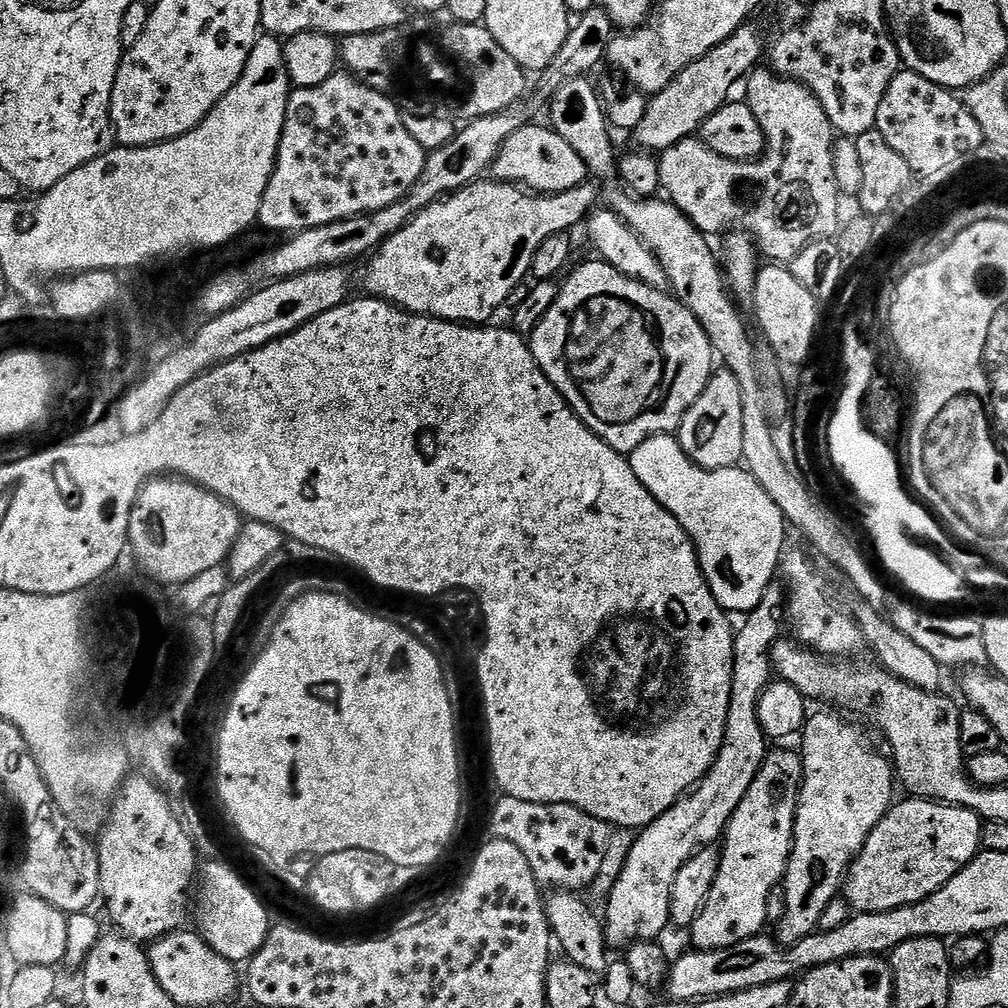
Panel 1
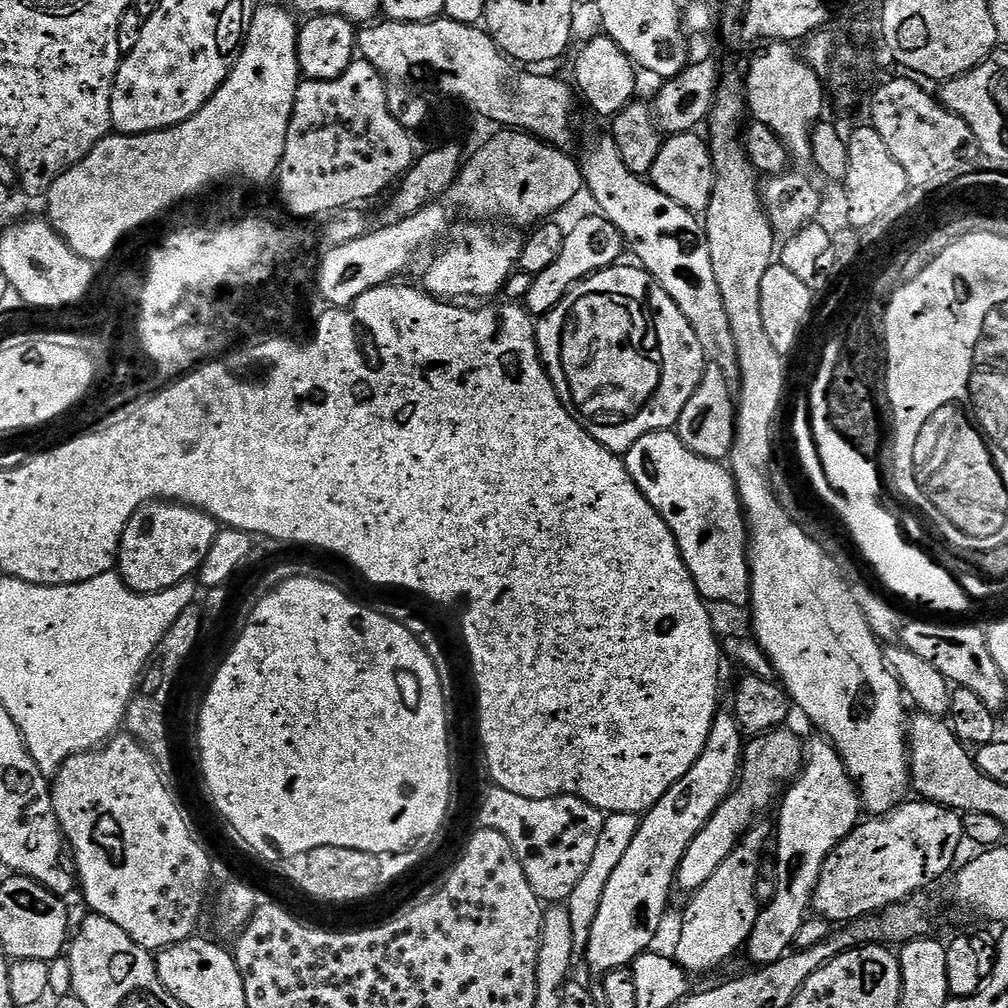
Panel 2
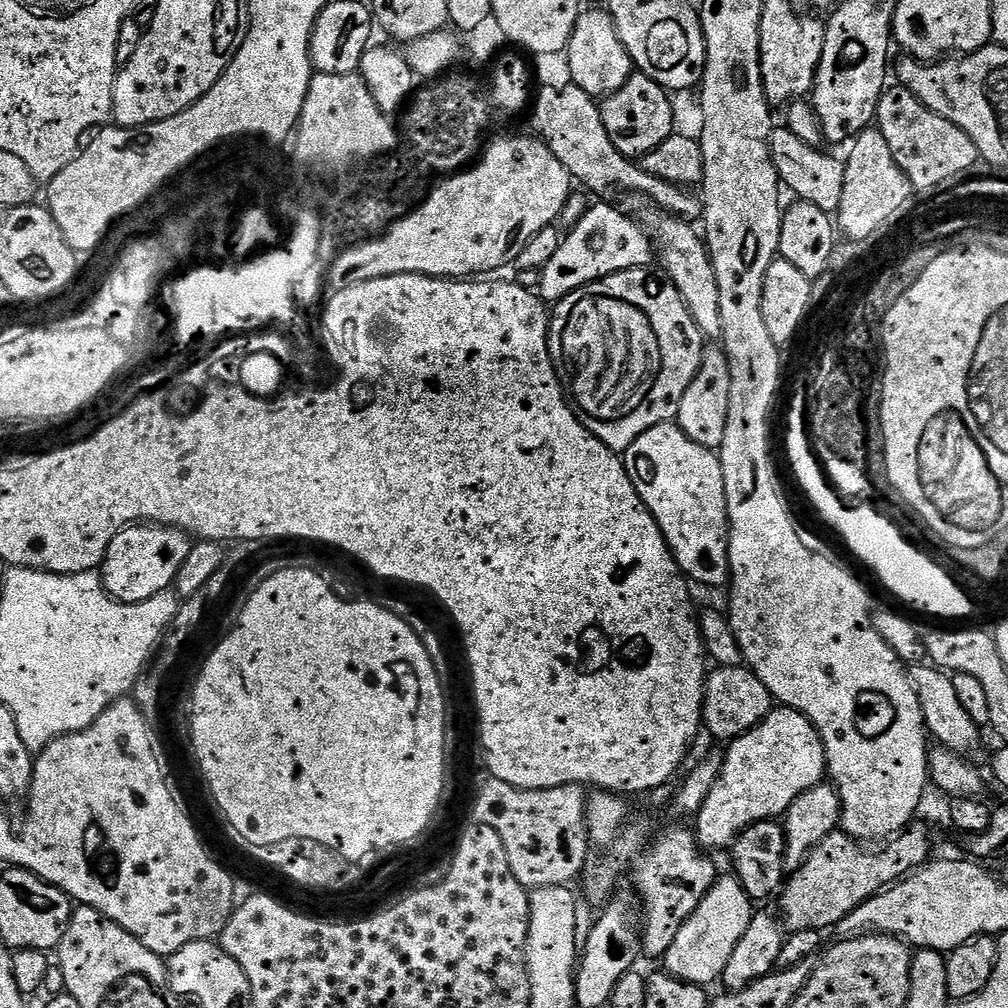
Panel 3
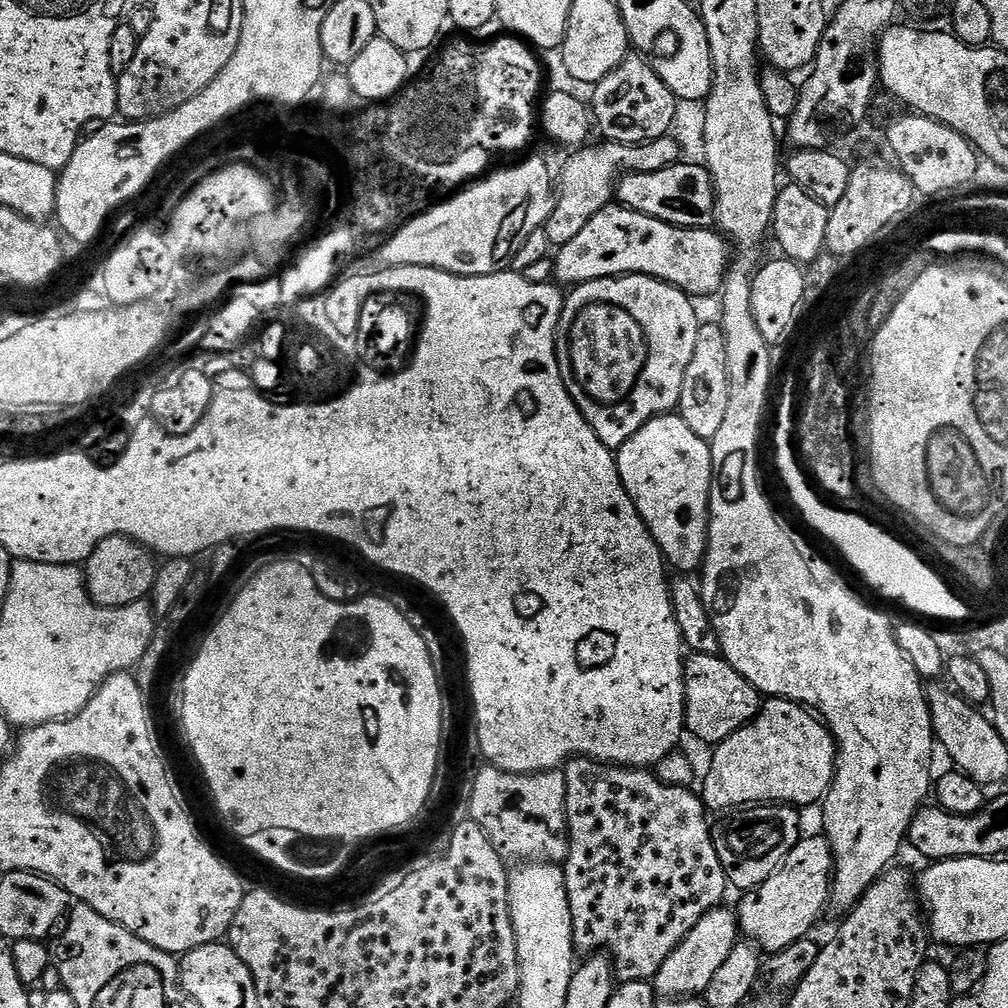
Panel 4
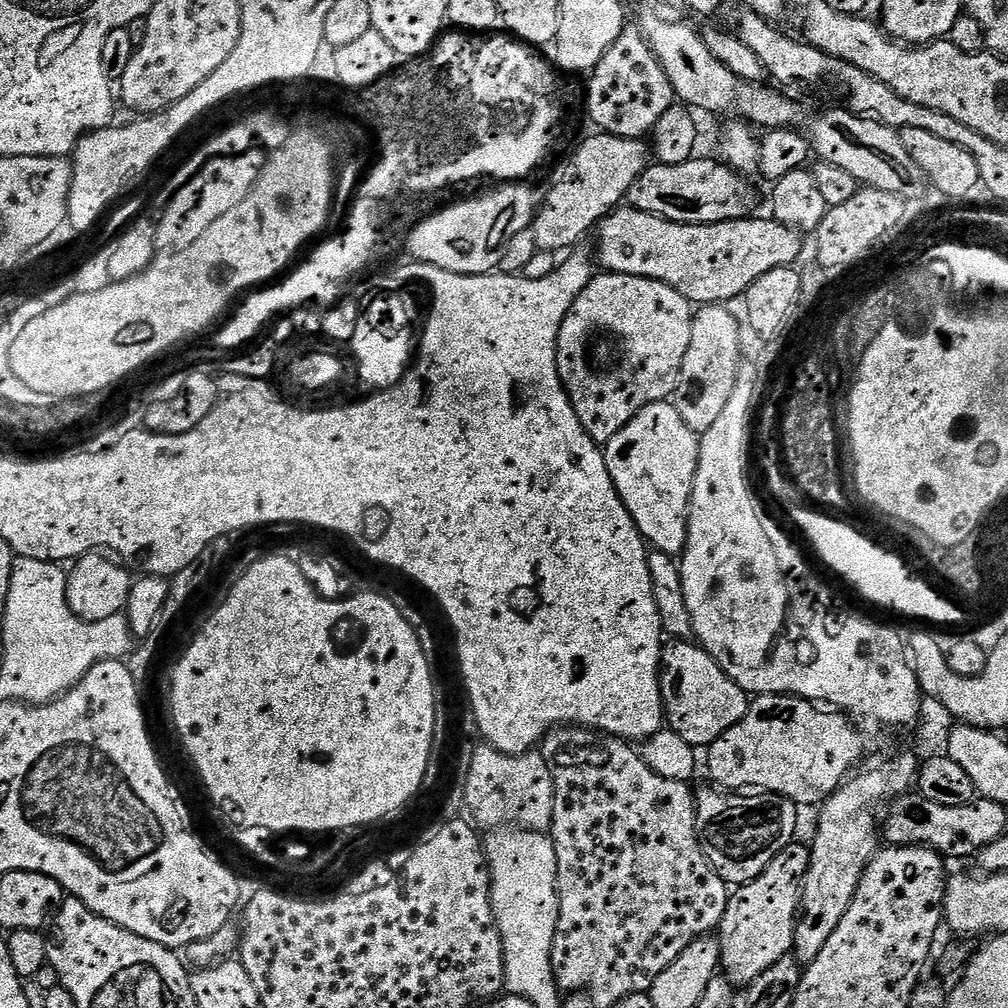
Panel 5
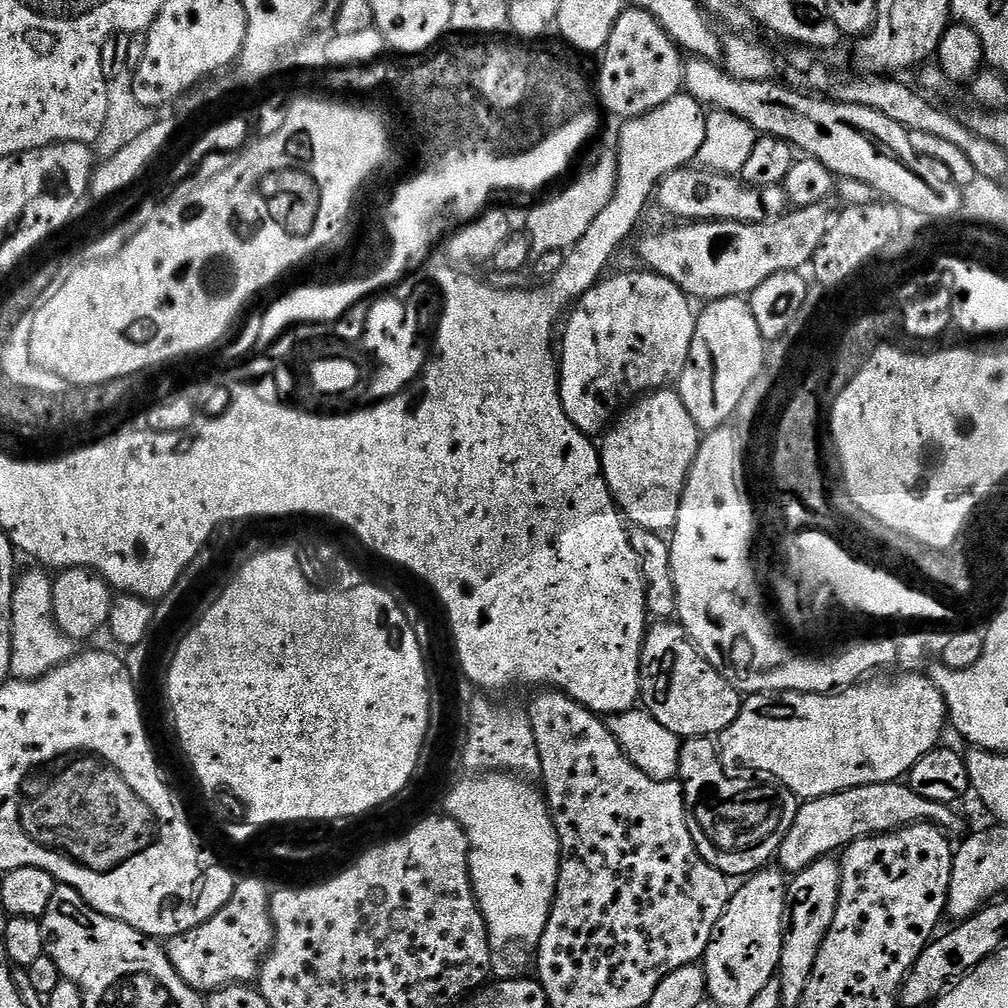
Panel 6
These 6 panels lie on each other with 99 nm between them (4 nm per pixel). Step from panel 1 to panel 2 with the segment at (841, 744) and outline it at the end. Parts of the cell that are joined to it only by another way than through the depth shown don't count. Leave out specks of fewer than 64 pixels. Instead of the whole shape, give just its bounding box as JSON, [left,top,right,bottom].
[746,738,862,966]

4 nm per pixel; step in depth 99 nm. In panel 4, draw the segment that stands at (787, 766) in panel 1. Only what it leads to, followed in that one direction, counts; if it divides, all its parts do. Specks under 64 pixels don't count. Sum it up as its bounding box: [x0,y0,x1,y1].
[654,906,738,998]

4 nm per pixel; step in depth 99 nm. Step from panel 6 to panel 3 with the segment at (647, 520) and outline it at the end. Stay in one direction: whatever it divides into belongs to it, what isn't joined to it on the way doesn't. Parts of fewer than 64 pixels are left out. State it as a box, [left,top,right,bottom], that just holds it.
[623,422,728,588]

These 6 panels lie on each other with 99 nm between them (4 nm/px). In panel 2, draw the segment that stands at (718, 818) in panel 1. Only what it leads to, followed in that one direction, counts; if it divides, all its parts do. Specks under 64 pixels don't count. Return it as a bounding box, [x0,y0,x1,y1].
[586,711,746,974]

